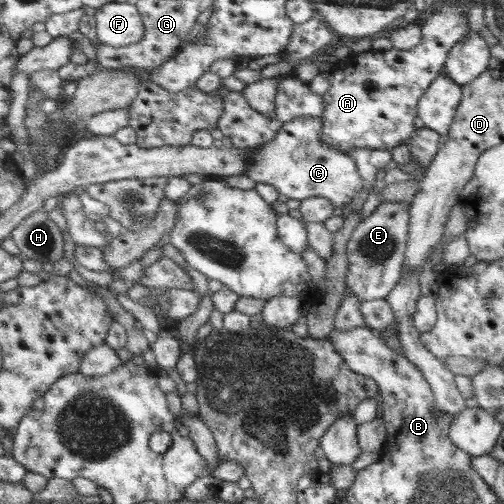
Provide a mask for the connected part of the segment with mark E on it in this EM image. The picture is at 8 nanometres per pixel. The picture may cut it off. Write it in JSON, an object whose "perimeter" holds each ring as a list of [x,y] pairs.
{"perimeter":[[[383,201],[362,221],[358,221],[346,244],[347,272],[344,285],[360,301],[384,299],[400,279],[403,251],[407,242],[408,206],[402,202]]]}

